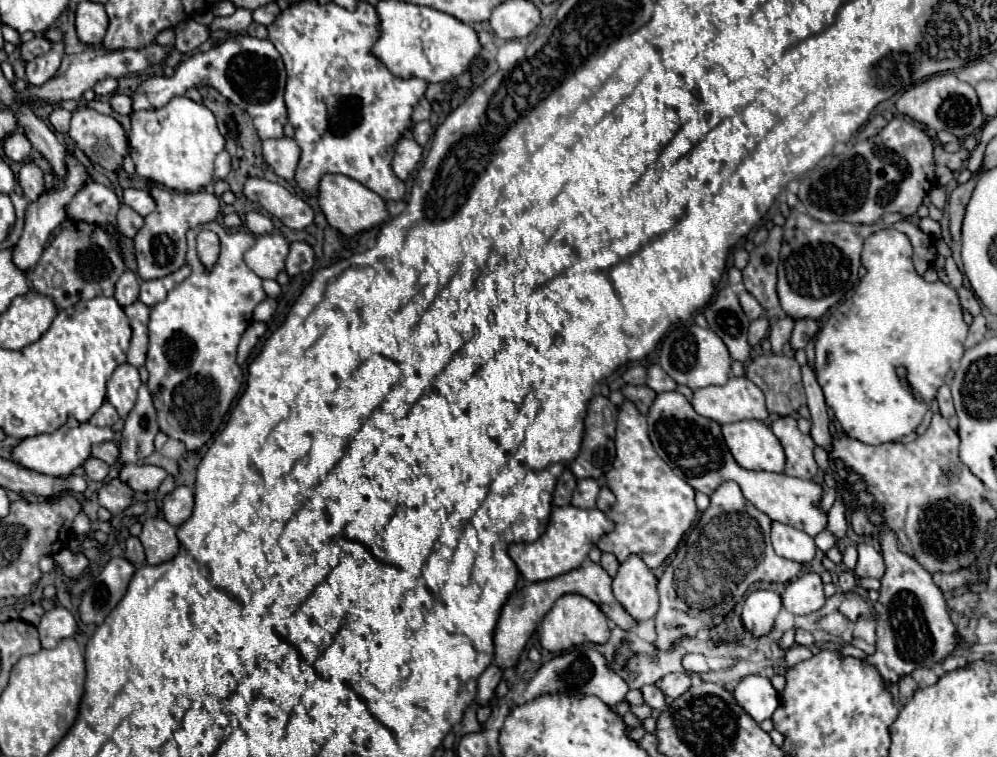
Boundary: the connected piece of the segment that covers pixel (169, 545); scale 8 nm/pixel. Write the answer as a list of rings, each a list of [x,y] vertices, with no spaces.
[[[149,518],[143,524],[141,542],[147,554],[147,564],[163,564],[173,560],[179,552],[175,528],[165,518]]]

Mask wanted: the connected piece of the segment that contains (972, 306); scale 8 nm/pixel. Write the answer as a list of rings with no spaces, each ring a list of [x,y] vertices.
[[[959,288],[957,294],[959,294],[959,300],[961,300],[961,306],[963,306],[971,316],[981,314],[981,306],[979,306],[979,302],[977,302],[977,298],[975,298],[975,294],[973,294],[971,290]]]

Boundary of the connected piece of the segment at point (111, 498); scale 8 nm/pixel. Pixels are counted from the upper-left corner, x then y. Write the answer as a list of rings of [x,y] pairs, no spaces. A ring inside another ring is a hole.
[[[113,478],[99,490],[99,504],[111,514],[117,514],[133,502],[133,494],[135,492],[127,484],[123,484],[119,478]]]

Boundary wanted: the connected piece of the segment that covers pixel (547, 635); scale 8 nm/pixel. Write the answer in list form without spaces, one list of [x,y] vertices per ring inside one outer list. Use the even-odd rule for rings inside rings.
[[[565,594],[553,604],[553,608],[545,614],[545,618],[539,624],[541,648],[553,654],[559,654],[579,644],[605,644],[609,640],[607,622],[609,622],[607,616],[589,598],[579,596],[579,594]]]

